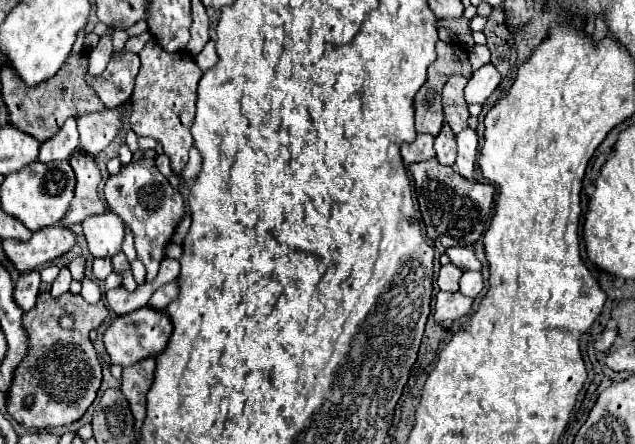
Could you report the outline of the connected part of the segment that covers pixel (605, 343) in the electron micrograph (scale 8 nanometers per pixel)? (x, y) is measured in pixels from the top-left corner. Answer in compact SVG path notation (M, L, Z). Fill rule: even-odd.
M606 328L606 330L602 332L602 336L600 336L600 340L594 342L594 348L600 350L600 352L608 352L608 350L614 346L616 338L618 338L616 328Z

